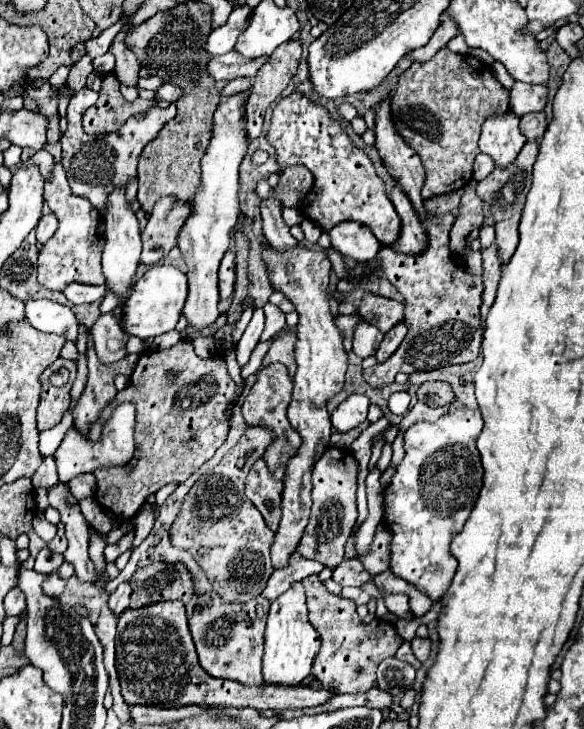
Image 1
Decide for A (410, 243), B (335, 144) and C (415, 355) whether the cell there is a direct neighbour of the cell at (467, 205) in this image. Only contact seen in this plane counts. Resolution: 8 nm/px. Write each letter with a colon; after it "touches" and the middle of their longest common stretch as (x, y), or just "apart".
A: apart
B: apart
C: touches (449, 238)

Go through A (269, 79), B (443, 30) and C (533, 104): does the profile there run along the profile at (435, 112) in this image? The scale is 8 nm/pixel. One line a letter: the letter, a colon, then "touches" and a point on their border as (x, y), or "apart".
A: apart
B: touches (429, 58)
C: touches (509, 100)

